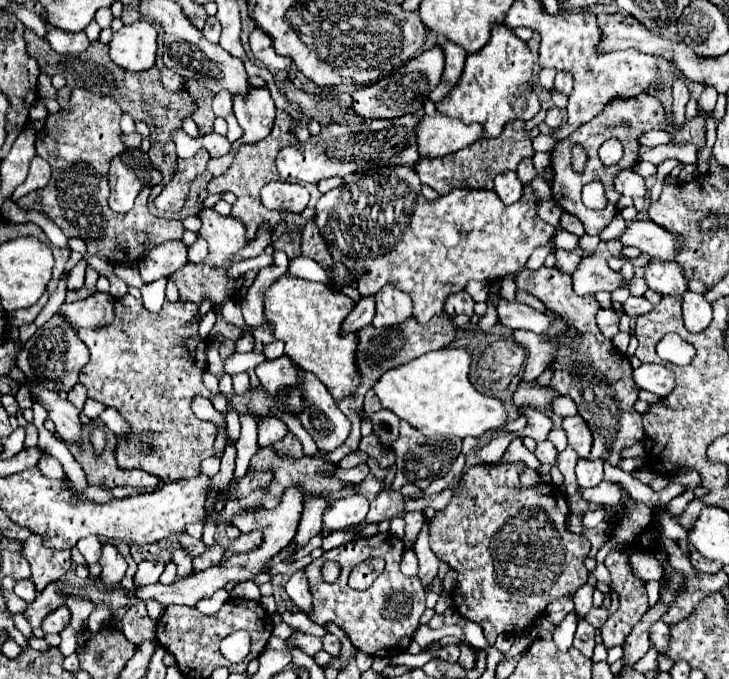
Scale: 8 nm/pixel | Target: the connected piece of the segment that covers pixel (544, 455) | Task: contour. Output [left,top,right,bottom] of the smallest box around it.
[534,441,558,465]

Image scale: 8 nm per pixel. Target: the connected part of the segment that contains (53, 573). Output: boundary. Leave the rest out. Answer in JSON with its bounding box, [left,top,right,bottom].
[24,535,72,591]

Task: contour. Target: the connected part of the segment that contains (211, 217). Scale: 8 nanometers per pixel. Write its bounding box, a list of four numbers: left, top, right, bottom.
[200,209,248,271]

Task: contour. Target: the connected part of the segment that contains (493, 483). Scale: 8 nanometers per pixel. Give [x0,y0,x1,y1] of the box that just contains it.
[430,461,590,645]

